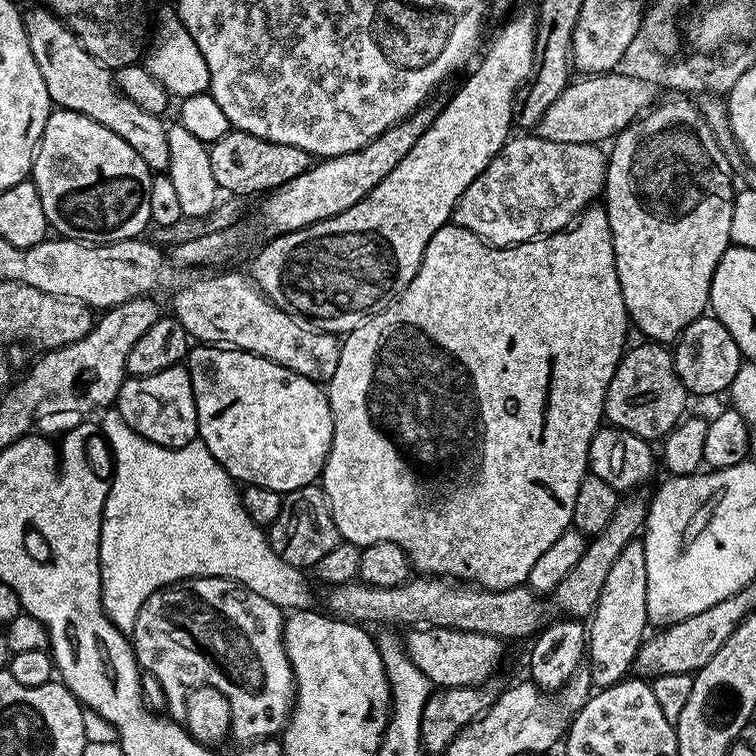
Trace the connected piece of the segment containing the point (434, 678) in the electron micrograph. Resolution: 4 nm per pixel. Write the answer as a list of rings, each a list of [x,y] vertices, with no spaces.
[[[420,626],[409,632],[412,633],[403,637],[408,657],[437,689],[479,688],[489,683],[506,648],[505,643],[494,635],[463,632],[453,628]]]

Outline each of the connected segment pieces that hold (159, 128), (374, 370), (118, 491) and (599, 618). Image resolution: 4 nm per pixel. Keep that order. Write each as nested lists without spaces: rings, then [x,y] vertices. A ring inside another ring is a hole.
[[[24,8],[24,29],[26,42],[30,42],[30,54],[34,54],[34,62],[38,62],[38,70],[42,74],[42,82],[46,82],[46,90],[50,94],[53,105],[57,109],[65,108],[71,112],[82,114],[86,118],[94,118],[106,130],[114,130],[118,138],[122,138],[146,162],[146,166],[154,174],[168,171],[168,129],[167,123],[159,116],[150,114],[150,110],[142,110],[138,102],[130,102],[126,94],[116,84],[113,69],[102,66],[94,54],[90,54],[78,42],[78,38],[64,25],[64,21],[56,17],[48,8]]]
[[[589,206],[580,213],[578,219],[563,232],[556,232],[552,236],[542,236],[526,242],[514,244],[511,248],[498,248],[482,239],[478,234],[466,230],[454,223],[442,225],[430,238],[430,242],[424,251],[422,262],[404,293],[396,299],[396,303],[382,310],[376,316],[364,320],[353,332],[343,337],[338,358],[338,370],[326,382],[326,395],[328,405],[332,411],[332,445],[328,451],[328,457],[324,463],[322,473],[322,487],[328,499],[328,508],[332,512],[334,522],[340,531],[341,541],[363,546],[374,542],[394,542],[394,546],[402,546],[402,550],[408,555],[409,565],[423,575],[442,576],[447,579],[455,579],[467,582],[477,588],[488,588],[492,592],[506,590],[507,588],[521,587],[527,581],[530,569],[538,558],[542,558],[545,552],[558,539],[562,533],[569,531],[572,515],[574,514],[574,498],[578,498],[578,486],[582,478],[589,471],[588,451],[594,434],[601,428],[604,420],[604,395],[610,386],[610,378],[614,378],[614,370],[620,364],[620,358],[626,351],[624,339],[630,332],[630,321],[626,302],[622,298],[622,286],[618,282],[618,270],[614,262],[614,242],[608,225],[608,211],[602,206]]]
[[[108,410],[103,413],[103,416],[102,431],[104,439],[108,441],[110,456],[114,461],[114,471],[110,477],[108,497],[104,503],[104,517],[102,518],[100,581],[102,582],[104,613],[108,615],[115,628],[119,628],[125,634],[131,633],[134,622],[138,618],[138,610],[142,610],[142,606],[146,602],[146,598],[150,598],[150,594],[154,594],[160,588],[174,584],[178,580],[193,580],[195,576],[222,576],[225,580],[233,580],[236,584],[249,588],[254,594],[266,598],[266,602],[270,602],[282,610],[308,610],[313,607],[312,592],[308,589],[307,578],[304,577],[307,575],[301,569],[290,566],[290,562],[278,558],[278,554],[274,554],[274,550],[268,541],[267,531],[256,525],[250,518],[250,514],[246,514],[238,495],[237,481],[233,480],[230,473],[218,463],[214,454],[210,454],[210,450],[206,450],[206,446],[199,438],[193,440],[184,448],[163,448],[157,444],[151,444],[149,440],[138,435],[133,428],[126,426],[126,422],[119,412]]]
[[[637,538],[618,554],[618,559],[610,570],[606,582],[602,585],[602,594],[598,594],[596,609],[586,624],[586,656],[592,664],[587,665],[588,673],[592,679],[593,689],[609,688],[617,684],[619,680],[625,679],[629,675],[628,671],[633,671],[636,663],[636,655],[640,653],[640,647],[644,645],[646,633],[650,628],[646,602],[649,596],[646,594],[646,550],[644,549],[645,541]]]

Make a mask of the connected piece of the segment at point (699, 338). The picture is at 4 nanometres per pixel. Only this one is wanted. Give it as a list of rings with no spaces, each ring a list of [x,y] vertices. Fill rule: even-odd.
[[[705,314],[690,322],[690,326],[686,326],[686,330],[682,330],[682,334],[674,341],[672,361],[678,378],[696,397],[712,396],[715,392],[727,393],[738,374],[742,357],[734,338],[730,338],[730,330],[726,330],[726,326],[722,326],[715,316]]]

